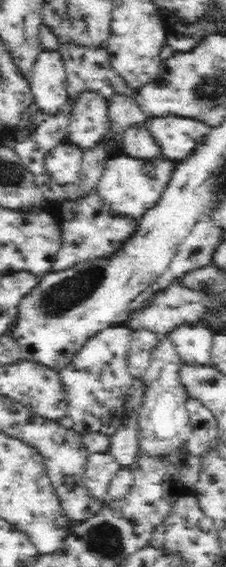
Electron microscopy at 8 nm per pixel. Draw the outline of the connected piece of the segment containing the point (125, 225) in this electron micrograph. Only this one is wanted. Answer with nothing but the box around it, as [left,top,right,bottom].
[52,191,138,271]

